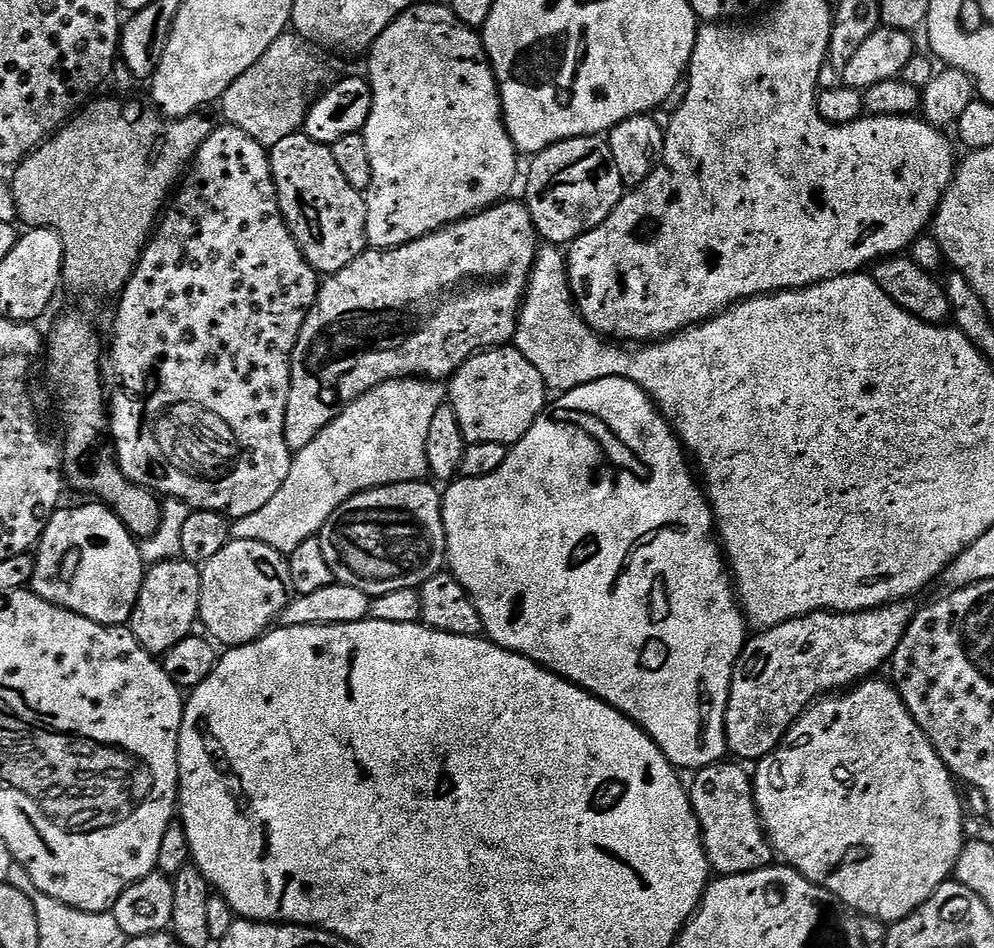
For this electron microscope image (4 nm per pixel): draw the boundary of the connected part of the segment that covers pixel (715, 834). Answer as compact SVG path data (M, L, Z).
M721 762L699 769L690 780L688 801L700 823L700 836L708 855L708 866L722 876L746 874L762 870L773 863L772 844L764 832L760 812L756 808L754 780L743 763Z

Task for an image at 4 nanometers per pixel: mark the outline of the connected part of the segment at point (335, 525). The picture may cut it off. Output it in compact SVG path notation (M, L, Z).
M411 480L401 484L383 484L380 488L367 488L342 502L330 514L318 533L322 554L333 570L344 571L343 583L353 584L369 597L390 594L403 588L419 589L431 576L437 576L445 567L448 540L444 537L444 509L437 485L424 480Z

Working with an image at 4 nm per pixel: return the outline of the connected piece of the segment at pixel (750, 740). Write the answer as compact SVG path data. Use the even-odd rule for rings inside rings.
M911 599L895 600L892 604L883 604L865 612L811 612L773 628L757 631L745 643L740 663L732 670L724 719L728 752L736 755L733 757L740 762L760 761L784 743L784 735L813 702L819 701L825 694L851 689L879 673L876 671L891 661L910 626L914 615L912 603Z

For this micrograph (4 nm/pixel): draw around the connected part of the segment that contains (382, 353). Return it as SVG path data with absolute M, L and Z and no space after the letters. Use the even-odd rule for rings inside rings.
M505 198L490 208L483 208L465 220L456 220L439 228L437 232L426 234L409 244L397 248L381 248L366 250L354 262L350 262L342 270L331 273L328 280L319 285L316 301L302 322L302 330L296 339L292 351L292 377L290 378L290 394L286 402L286 418L284 419L284 438L289 449L305 448L315 436L332 421L346 404L353 404L362 394L371 388L377 388L388 380L399 378L423 378L428 382L444 382L456 375L456 371L477 352L490 348L503 348L515 337L516 321L520 315L520 306L524 302L524 290L528 287L528 277L532 274L532 264L536 261L538 237L536 227L528 213L528 205L519 199Z

